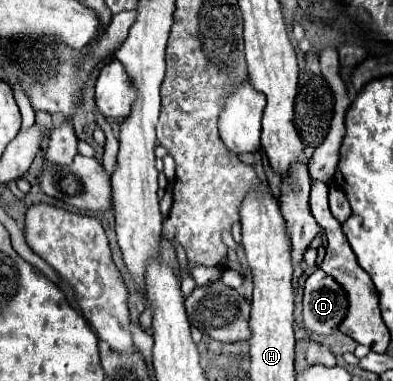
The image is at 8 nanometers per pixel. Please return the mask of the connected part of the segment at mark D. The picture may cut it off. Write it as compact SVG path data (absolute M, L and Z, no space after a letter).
M317 269L305 283L305 295L303 295L303 321L309 329L327 335L331 329L339 327L339 323L345 317L347 301L345 291L325 275L321 269Z

